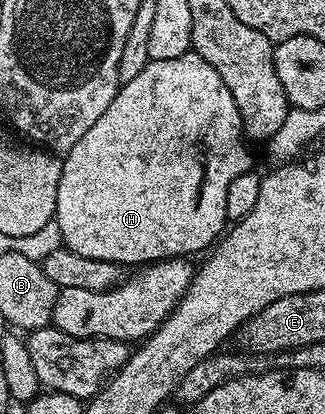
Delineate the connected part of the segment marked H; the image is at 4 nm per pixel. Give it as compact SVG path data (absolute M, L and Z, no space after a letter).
M190 49L179 57L152 60L145 66L143 73L139 73L139 77L131 77L122 82L111 105L107 105L103 117L99 117L99 121L95 121L95 125L91 125L91 129L87 129L87 133L83 133L83 137L75 141L70 151L64 152L55 216L59 229L62 230L64 246L82 254L83 257L98 258L99 261L120 265L148 265L163 259L193 257L196 251L204 252L212 248L227 227L227 188L231 186L231 181L235 181L235 177L247 173L254 166L248 146L250 147L250 144L246 140L245 132L241 130L239 109L235 109L235 97L231 97L231 89L223 85L223 77L219 77L219 73L215 73L215 69L211 69L211 65L203 61L203 57L199 57L196 51Z

